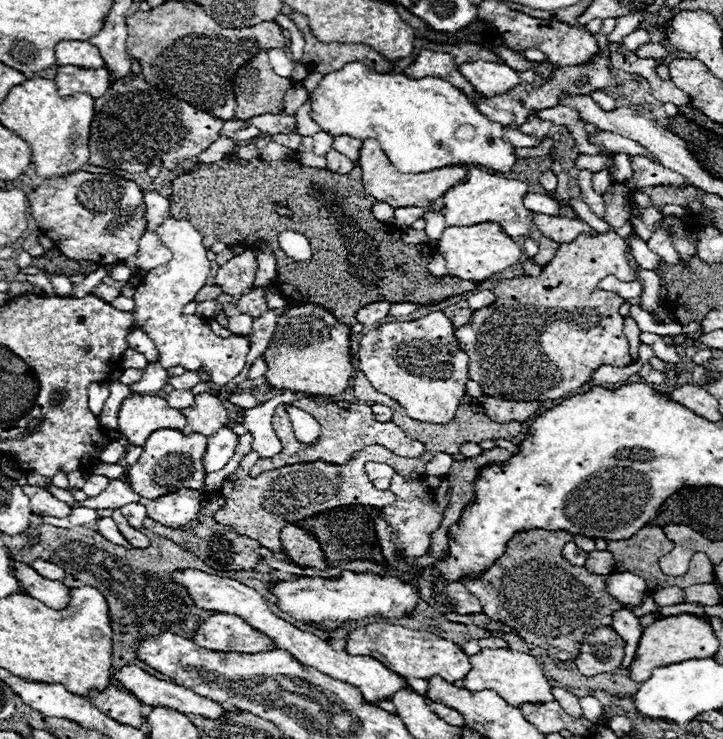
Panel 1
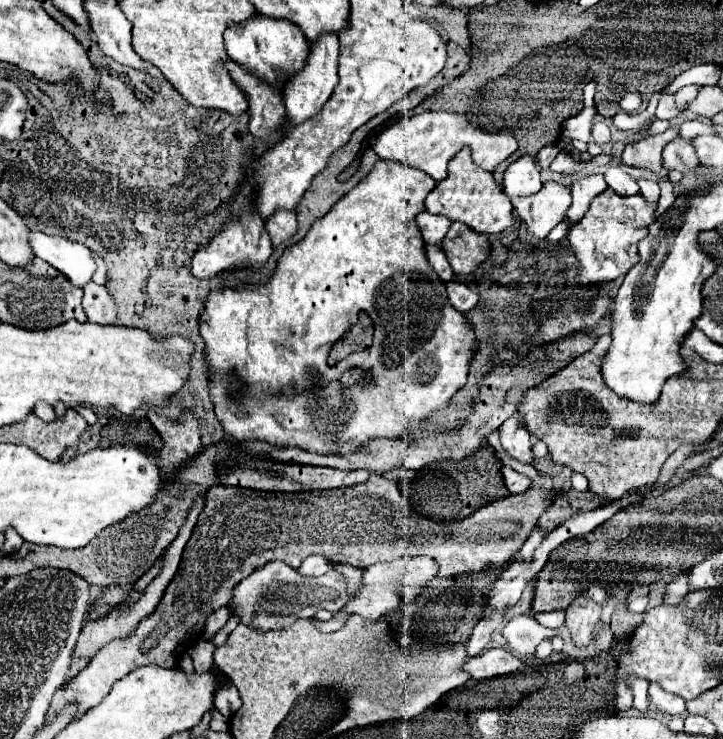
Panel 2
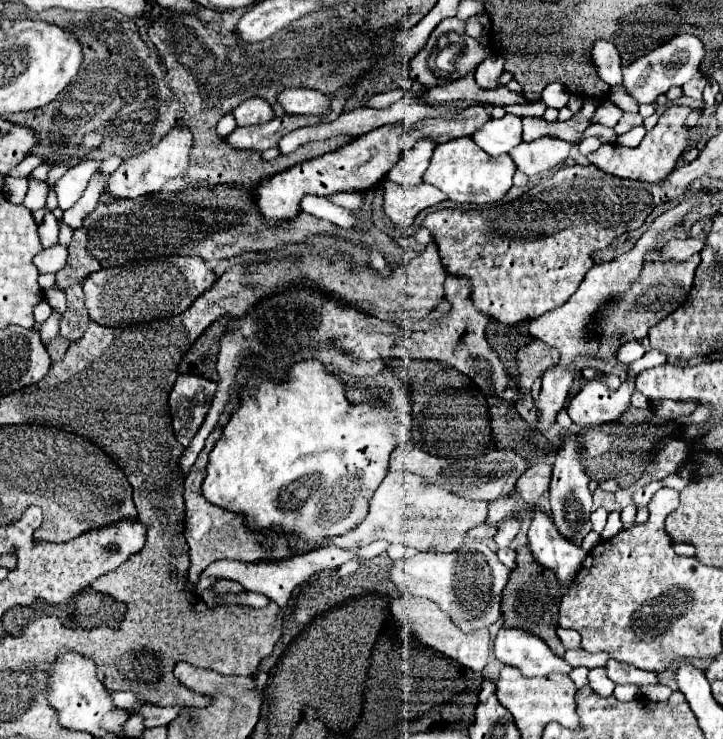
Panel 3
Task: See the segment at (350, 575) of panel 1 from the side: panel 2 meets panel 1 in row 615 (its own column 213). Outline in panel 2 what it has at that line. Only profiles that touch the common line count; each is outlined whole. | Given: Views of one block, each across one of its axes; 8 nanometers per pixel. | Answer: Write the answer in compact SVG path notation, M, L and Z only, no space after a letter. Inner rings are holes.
M382 158L382 160L378 160L378 162L376 162L376 164L374 164L374 168L372 168L372 172L370 172L370 174L368 174L368 176L366 176L366 178L364 178L364 180L362 180L362 182L360 182L360 184L358 184L358 186L354 186L354 188L352 188L352 190L350 190L350 192L348 192L348 194L346 194L346 196L344 196L344 198L342 198L342 200L340 200L340 202L336 202L336 204L334 204L334 206L332 206L332 210L330 210L330 212L328 212L328 214L326 214L326 216L322 216L322 218L318 218L318 222L314 222L314 228L310 228L310 232L308 232L308 234L306 234L306 236L304 236L304 238L302 238L302 240L300 240L300 242L298 242L298 244L294 244L294 246L290 246L290 248L286 248L286 250L284 250L284 254L282 254L282 256L280 256L280 258L278 258L278 264L276 264L276 270L274 270L274 274L272 274L272 276L270 276L270 280L268 280L268 282L266 282L266 284L262 284L262 286L254 286L254 288L216 288L216 290L212 290L212 292L210 292L210 294L208 294L208 300L206 300L206 304L204 304L204 312L202 312L202 316L200 316L200 336L202 336L202 340L204 340L204 344L206 344L206 348L204 348L204 354L206 354L206 364L208 364L208 368L210 368L210 374L212 374L212 380L210 380L210 398L212 398L212 404L214 404L214 412L216 412L216 418L218 418L218 420L220 420L220 424L222 424L222 426L224 426L224 432L226 432L226 434L228 434L228 436L230 436L230 438L234 438L234 440L238 440L238 442L248 442L248 440L260 440L260 442L266 442L266 444L270 444L270 446L276 446L276 448L280 448L280 446L282 446L282 448L292 448L292 446L294 446L294 448L302 448L302 450L308 450L308 452L316 452L316 454L338 454L338 456L340 456L340 454L354 454L354 452L360 452L360 450L362 450L362 448L366 448L366 446L368 446L368 444L370 444L370 442L372 442L372 440L374 440L374 438L402 438L402 436L406 436L406 434L408 434L408 432L414 432L414 430L420 430L420 428L424 428L424 426L426 426L426 422L428 422L428 418L430 418L430 414L434 414L434 412L436 412L436 410L442 410L442 408L446 408L446 406L448 406L448 402L450 402L450 398L452 398L452 396L454 396L454 394L456 394L456 392L458 392L458 390L460 390L460 388L462 388L462 386L464 386L464 384L466 384L466 374L468 374L468 364L470 364L470 358L472 358L472 350L474 350L474 348L476 348L476 338L474 338L474 332L472 332L472 328L470 328L470 324L468 324L468 320L466 320L466 318L464 318L464 316L462 316L462 314L460 314L460 312L458 312L458 310L456 310L456 308L454 308L454 306L452 306L452 304L450 304L450 302L448 302L448 296L446 296L446 290L444 290L444 284L442 284L442 280L440 280L440 278L438 278L438 276L436 276L436 274L434 274L434 270L432 270L432 266L430 266L430 264L428 264L428 260L426 260L426 254L424 254L424 240L422 240L422 234L420 234L420 230L418 230L418 226L416 226L416 214L418 214L418 212L422 212L422 210L424 210L424 198L426 198L426 196L428 196L428 194L430 194L430 192L432 192L432 190L434 190L434 186L436 186L436 180L434 180L434 178L430 178L430 176L428 176L428 174L426 174L426 172L422 172L422 170L418 170L418 168L410 168L410 166L406 166L406 164L402 164L402 162L394 162L394 160L384 160L384 158ZM362 310L364 310L364 312L368 312L368 314L370 314L370 316L372 316L372 320L374 320L374 344L372 344L372 346L370 346L370 348L368 348L368 350L362 350L362 352L358 352L358 354L356 354L356 356L352 356L352 368L362 368L362 370L366 370L366 376L368 376L368 378L366 378L366 380L364 380L364 382L362 382L362 384L358 384L358 386L342 386L342 384L340 384L340 380L338 380L338 378L340 378L340 376L342 376L342 374L344 374L344 372L342 372L342 370L344 370L344 368L346 368L346 370L348 370L348 368L350 368L350 366L348 366L348 364L346 364L346 362L340 362L340 364L338 364L338 366L334 366L334 368L330 368L330 366L328 366L328 362L326 362L326 360L328 360L328 352L330 352L330 348L332 348L332 346L334 346L334 342L338 342L338 340L340 340L340 338L342 338L342 336L344 336L344 334L346 334L346 332L348 332L348 330L350 330L350 328L352 328L352 324L354 324L354 322L358 322L358 314L360 314L360 312L362 312ZM382 316L400 316L400 318L402 318L402 328L400 328L400 318L382 318ZM310 372L318 372L318 374L320 374L320 376L330 376L330 378L328 378L328 380L320 380L320 382L318 382L318 380L310 380ZM232 376L238 376L238 378L240 378L240 380L242 380L242 384L244 384L244 392L242 392L242 396L240 396L240 398L236 398L236 396L232 396L232 392L230 392L230 378L232 378ZM336 376L338 376L338 378L336 378ZM314 388L316 388L316 390L318 390L318 392L316 392L316 396L304 396L304 394L306 394L306 392L312 392L312 390L314 390Z

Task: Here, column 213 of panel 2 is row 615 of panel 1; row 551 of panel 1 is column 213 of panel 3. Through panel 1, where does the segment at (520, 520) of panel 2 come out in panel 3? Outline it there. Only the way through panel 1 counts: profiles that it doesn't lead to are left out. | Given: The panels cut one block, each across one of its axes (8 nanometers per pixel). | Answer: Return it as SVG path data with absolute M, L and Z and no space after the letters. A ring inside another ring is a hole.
M216 428L210 432L210 436L206 438L204 450L200 452L198 460L194 462L190 474L184 480L184 504L186 504L186 518L184 518L184 536L186 542L190 546L190 568L188 568L188 578L194 584L200 576L200 572L210 566L216 560L238 560L238 562L258 562L264 558L290 558L292 556L292 548L288 546L288 542L284 538L276 538L276 536L268 536L268 534L256 534L252 530L246 528L242 516L228 512L224 508L212 506L204 496L202 496L202 480L206 478L206 462L208 462L208 454L214 448L214 444L218 442L222 434L222 428Z

